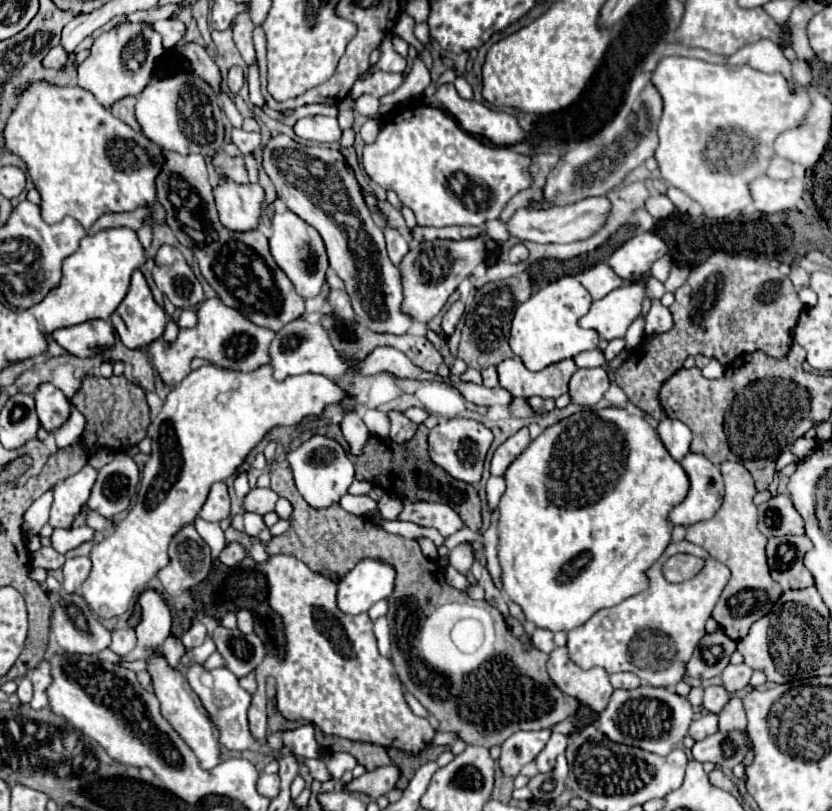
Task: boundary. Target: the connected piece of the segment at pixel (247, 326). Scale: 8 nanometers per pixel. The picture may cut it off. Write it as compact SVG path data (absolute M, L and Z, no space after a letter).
M210 298L204 300L198 306L198 326L196 328L180 328L178 340L174 346L166 346L166 342L154 340L148 348L148 358L152 358L154 368L162 374L162 380L166 384L176 384L176 380L182 380L184 376L190 374L190 360L192 358L202 358L208 362L214 362L224 368L236 368L236 370L254 370L262 364L270 362L270 342L276 334L270 332L268 328L258 328L256 324L250 324L238 310L228 308L222 304L222 300Z

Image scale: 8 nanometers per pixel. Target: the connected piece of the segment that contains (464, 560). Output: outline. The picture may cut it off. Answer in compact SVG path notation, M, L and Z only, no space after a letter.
M461 543L450 551L449 564L462 574L472 568L473 562L474 551L467 543Z

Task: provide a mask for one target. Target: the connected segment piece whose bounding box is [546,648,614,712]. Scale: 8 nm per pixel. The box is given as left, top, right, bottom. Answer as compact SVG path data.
M554 648L548 658L548 674L554 684L568 696L586 704L594 712L602 712L612 696L612 684L604 668L578 668L570 658L566 648Z

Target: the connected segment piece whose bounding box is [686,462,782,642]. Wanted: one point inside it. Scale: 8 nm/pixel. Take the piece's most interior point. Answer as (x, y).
(731, 537)

